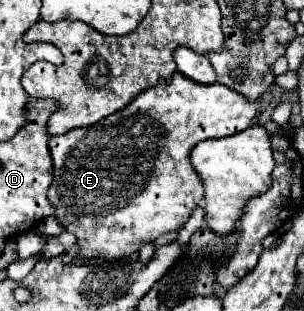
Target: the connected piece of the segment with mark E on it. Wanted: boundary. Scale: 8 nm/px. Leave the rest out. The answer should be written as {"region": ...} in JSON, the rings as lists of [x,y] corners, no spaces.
{"region":[[[174,72],[170,80],[144,90],[126,108],[110,114],[98,124],[52,136],[50,154],[54,158],[54,182],[48,190],[48,198],[56,208],[56,218],[78,238],[82,246],[80,256],[126,258],[162,234],[180,230],[204,198],[202,178],[192,170],[190,162],[192,148],[202,140],[232,136],[246,130],[254,124],[260,108],[260,98],[248,100],[240,92],[220,86],[218,82],[198,84]]]}

